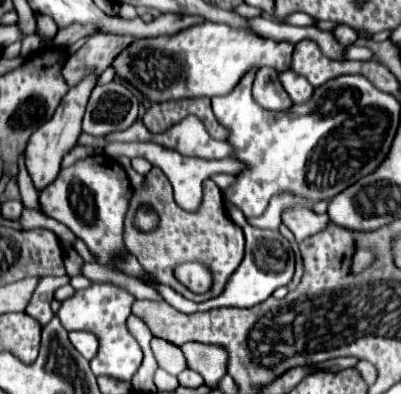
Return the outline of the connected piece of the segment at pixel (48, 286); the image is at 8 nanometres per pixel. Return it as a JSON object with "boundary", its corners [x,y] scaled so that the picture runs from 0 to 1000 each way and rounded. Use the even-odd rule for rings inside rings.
{"boundary":[[[107,703],[77,754],[77,769],[67,779],[67,799],[77,799],[82,810],[92,810],[102,825],[117,825],[127,815],[127,805],[137,799],[127,789],[127,764],[132,764],[132,744],[142,728],[167,723],[177,708],[162,703]]]}

